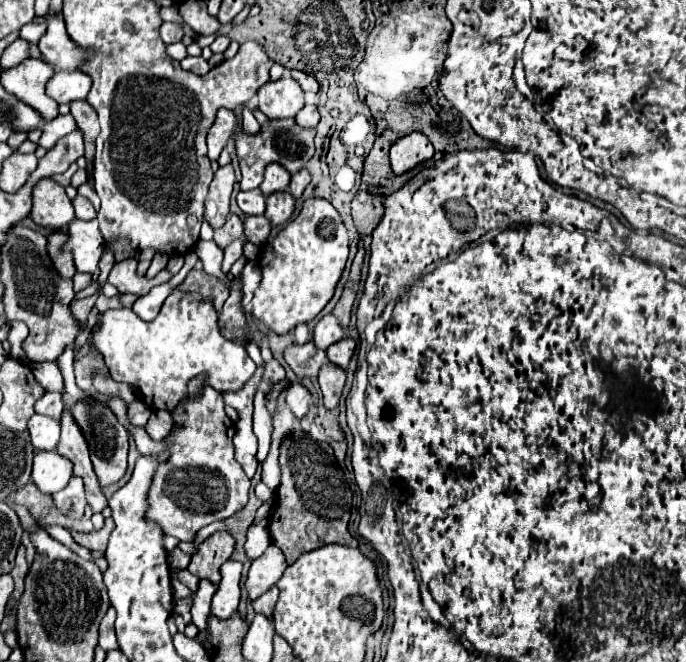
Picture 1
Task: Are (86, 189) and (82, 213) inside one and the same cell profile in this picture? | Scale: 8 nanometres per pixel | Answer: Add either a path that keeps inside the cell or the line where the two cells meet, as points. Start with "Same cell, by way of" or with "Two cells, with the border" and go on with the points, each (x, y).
Two cells, with the border (78, 195), (82, 195), (88, 198), (88, 200), (90, 200), (90, 202), (92, 202), (92, 204), (94, 205), (94, 208), (97, 211), (97, 213)

